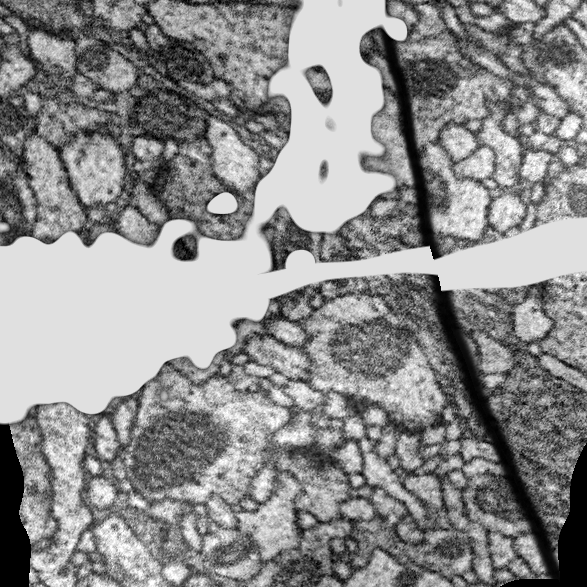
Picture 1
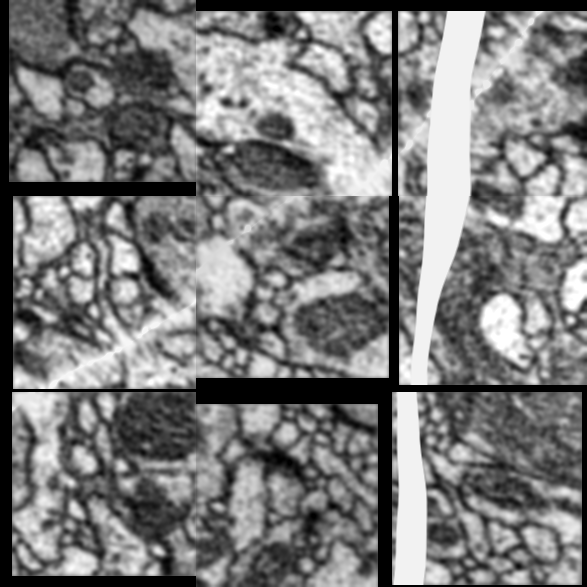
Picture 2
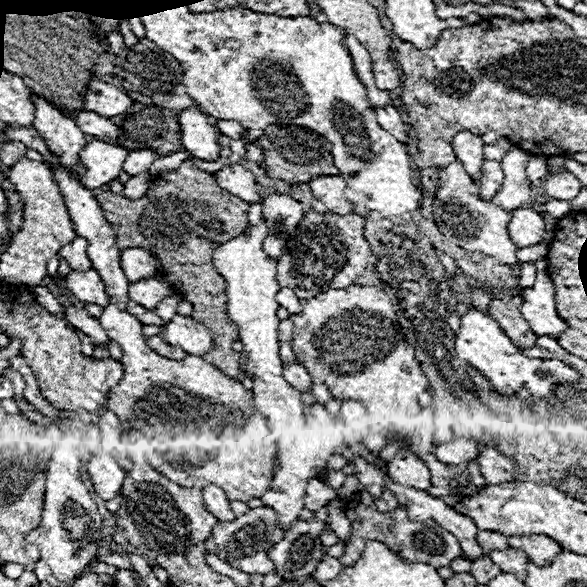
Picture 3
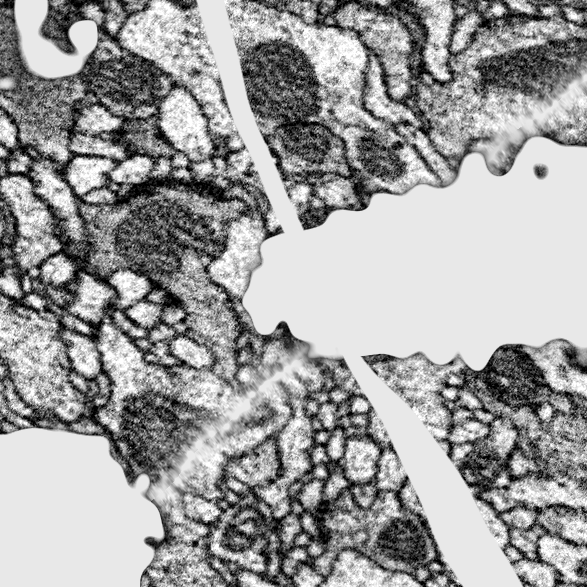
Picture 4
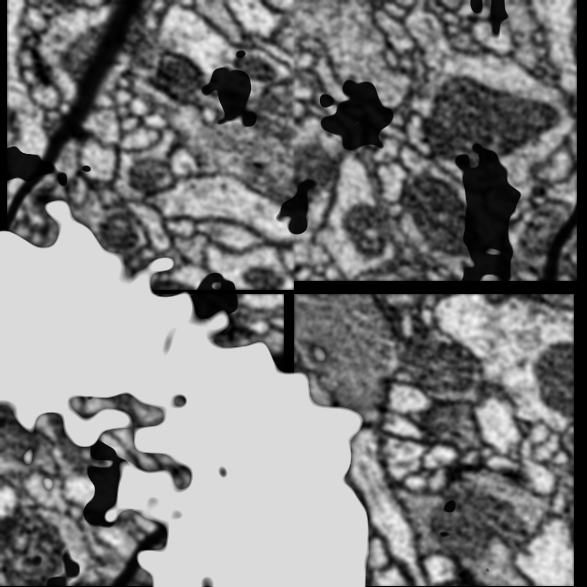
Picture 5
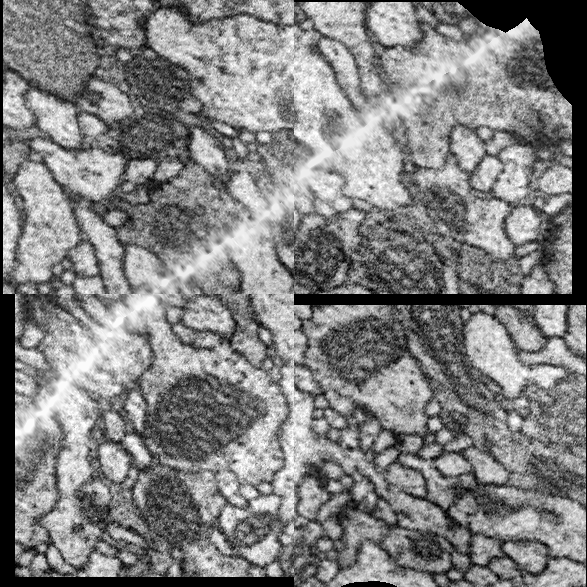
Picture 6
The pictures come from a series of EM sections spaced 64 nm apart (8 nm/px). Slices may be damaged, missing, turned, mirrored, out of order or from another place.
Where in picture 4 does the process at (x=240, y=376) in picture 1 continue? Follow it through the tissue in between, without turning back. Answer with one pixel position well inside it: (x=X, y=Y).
(x=145, y=233)

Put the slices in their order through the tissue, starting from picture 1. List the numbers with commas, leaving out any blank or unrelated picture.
1, 2, 6, 3, 5, 4

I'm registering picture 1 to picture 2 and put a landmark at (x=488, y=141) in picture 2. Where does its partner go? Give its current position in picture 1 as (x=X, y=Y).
(x=431, y=131)

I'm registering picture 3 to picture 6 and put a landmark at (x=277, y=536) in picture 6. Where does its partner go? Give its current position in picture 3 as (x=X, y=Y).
(x=265, y=551)

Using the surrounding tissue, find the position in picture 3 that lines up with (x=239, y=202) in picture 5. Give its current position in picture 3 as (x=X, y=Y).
(x=553, y=512)

